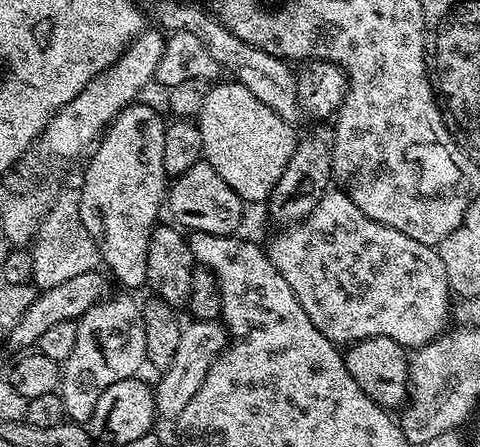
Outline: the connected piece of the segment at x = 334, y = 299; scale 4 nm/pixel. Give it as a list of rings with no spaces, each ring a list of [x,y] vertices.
[[[328,190],[305,219],[279,230],[265,251],[281,278],[289,282],[289,290],[297,294],[309,322],[336,346],[350,346],[365,338],[393,338],[402,348],[414,350],[425,347],[448,327],[453,293],[438,251],[401,234],[401,230],[393,230],[393,226],[373,222],[341,191]]]

